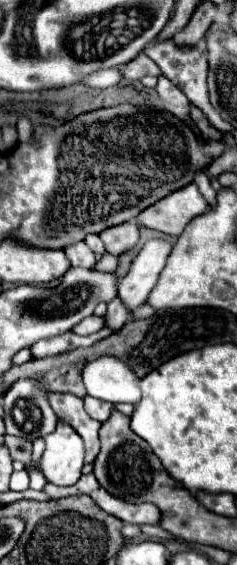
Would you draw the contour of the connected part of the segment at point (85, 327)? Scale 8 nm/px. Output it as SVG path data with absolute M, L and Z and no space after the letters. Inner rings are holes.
M88 316L88 318L84 318L80 324L76 324L72 330L74 330L74 334L78 334L78 336L88 336L88 334L98 332L98 330L104 326L104 324L102 324L102 320L104 320L104 318Z

